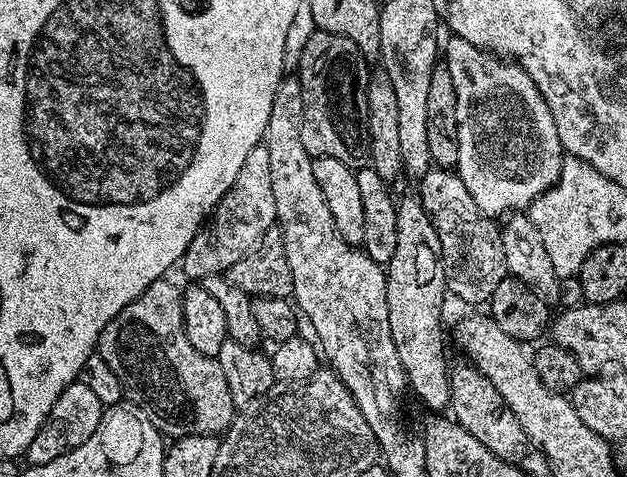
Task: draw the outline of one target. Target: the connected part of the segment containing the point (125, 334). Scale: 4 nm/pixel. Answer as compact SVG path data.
M161 277L149 284L149 288L145 288L145 292L137 296L137 300L125 304L125 308L121 308L121 312L117 312L117 316L113 316L109 324L105 324L99 337L97 352L101 360L109 364L113 376L121 380L124 399L130 405L138 406L151 419L160 434L171 440L194 434L222 435L231 427L237 413L229 383L225 380L218 358L205 356L197 352L193 344L189 344L189 336L185 336L183 290L167 281L166 277Z

